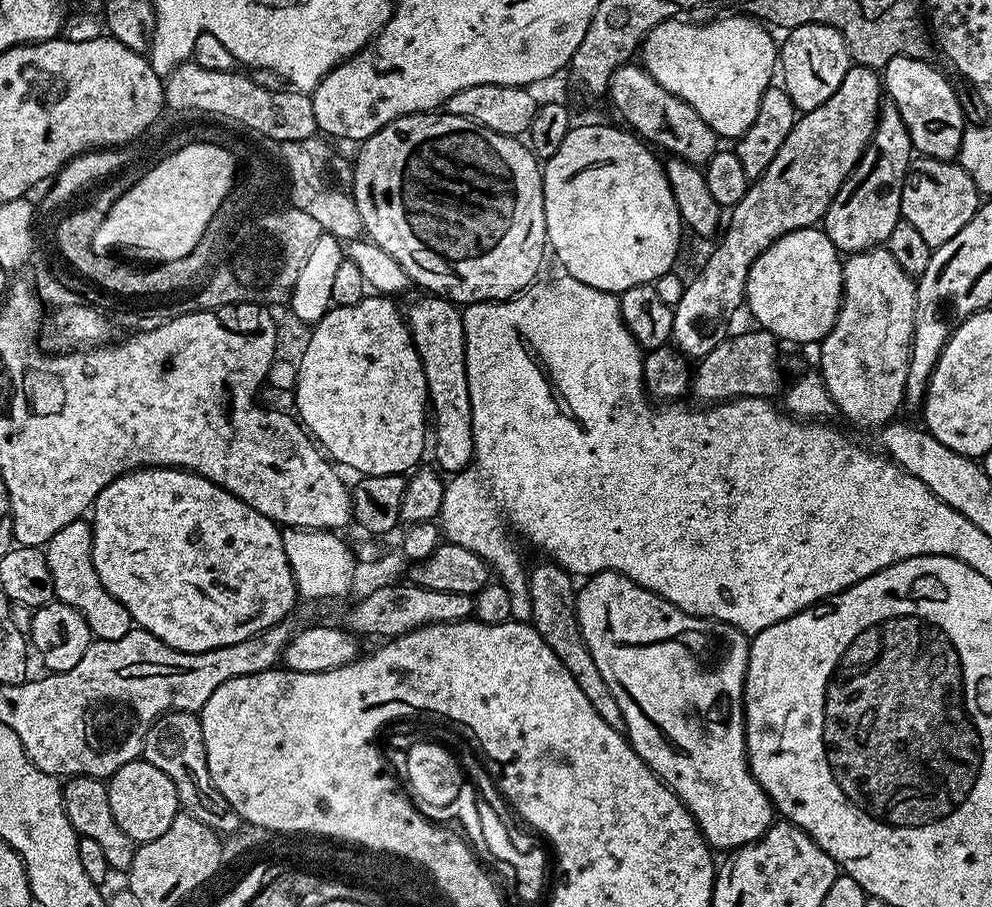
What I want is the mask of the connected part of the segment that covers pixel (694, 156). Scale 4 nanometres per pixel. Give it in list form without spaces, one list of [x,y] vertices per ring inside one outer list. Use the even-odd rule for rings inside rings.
[[[628,63],[612,72],[608,83],[608,98],[611,98],[619,114],[641,139],[655,147],[668,150],[692,165],[704,166],[718,150],[718,137],[712,127],[679,96],[672,95],[658,85],[641,65]]]

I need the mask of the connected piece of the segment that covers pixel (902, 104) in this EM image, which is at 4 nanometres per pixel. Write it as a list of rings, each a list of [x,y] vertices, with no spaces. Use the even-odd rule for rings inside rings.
[[[909,56],[890,58],[882,69],[882,88],[887,99],[896,107],[898,114],[902,114],[902,122],[906,122],[906,130],[912,139],[913,149],[921,156],[929,156],[935,160],[952,160],[960,152],[960,143],[964,140],[966,121],[963,106],[957,89],[952,89],[952,84],[928,60],[919,60]]]

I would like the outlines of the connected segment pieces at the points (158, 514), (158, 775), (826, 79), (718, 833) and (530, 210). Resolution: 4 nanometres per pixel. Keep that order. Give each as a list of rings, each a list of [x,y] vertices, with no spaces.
[[[138,468],[135,472],[128,472],[100,491],[96,503],[90,509],[91,516],[90,551],[94,570],[102,586],[106,586],[111,596],[118,598],[118,602],[122,602],[122,606],[130,610],[132,623],[137,629],[154,634],[154,638],[158,638],[174,650],[205,652],[214,650],[218,646],[230,646],[234,642],[242,642],[259,632],[265,632],[270,626],[287,621],[288,611],[295,606],[296,600],[298,601],[294,574],[286,558],[281,529],[270,518],[258,514],[258,510],[254,510],[246,502],[227,492],[225,488],[219,488],[217,484],[196,472],[186,472],[183,468]]]
[[[143,758],[126,762],[126,766],[107,777],[106,783],[114,822],[118,822],[118,826],[122,826],[122,830],[126,830],[126,834],[130,834],[130,838],[135,840],[137,845],[166,834],[166,830],[170,830],[170,822],[174,822],[177,812],[181,811],[174,782],[170,782],[170,778],[166,778],[166,774],[158,770],[158,766],[146,762]]]
[[[803,24],[791,29],[778,48],[778,72],[784,75],[782,87],[797,113],[803,114],[822,106],[846,78],[850,67],[848,47],[838,30],[825,24]]]
[[[599,572],[596,576],[587,577],[583,584],[576,593],[576,617],[580,623],[580,633],[588,643],[588,649],[596,660],[598,670],[602,670],[602,678],[606,678],[606,686],[610,686],[610,694],[614,694],[618,702],[618,710],[622,710],[626,718],[628,743],[688,807],[688,813],[696,819],[701,834],[713,849],[735,850],[744,844],[754,843],[774,823],[774,809],[771,798],[764,793],[762,786],[758,786],[758,782],[748,770],[748,751],[744,733],[744,679],[748,665],[749,637],[720,620],[705,620],[702,616],[686,614],[678,606],[663,600],[658,594],[638,586],[623,572]]]
[[[433,110],[430,112],[416,112],[413,116],[400,116],[394,122],[390,122],[382,130],[378,130],[373,136],[369,136],[367,140],[363,141],[360,145],[360,152],[357,153],[354,159],[354,165],[356,169],[353,170],[350,175],[350,181],[352,183],[353,198],[356,199],[358,213],[361,215],[362,222],[364,223],[364,232],[367,239],[375,243],[382,250],[389,254],[390,258],[394,258],[395,262],[401,266],[405,274],[408,275],[409,281],[413,285],[421,284],[421,289],[427,290],[429,293],[442,296],[446,300],[452,301],[457,306],[467,306],[470,304],[480,304],[483,300],[506,300],[521,292],[525,288],[529,287],[537,279],[536,276],[540,272],[540,263],[544,260],[544,248],[546,252],[546,245],[548,244],[548,231],[546,230],[546,214],[544,213],[544,177],[542,175],[542,164],[539,159],[534,155],[531,147],[527,143],[521,142],[515,136],[503,136],[498,134],[494,130],[490,130],[486,126],[482,126],[478,122],[466,119],[465,116],[451,116],[447,110]]]

